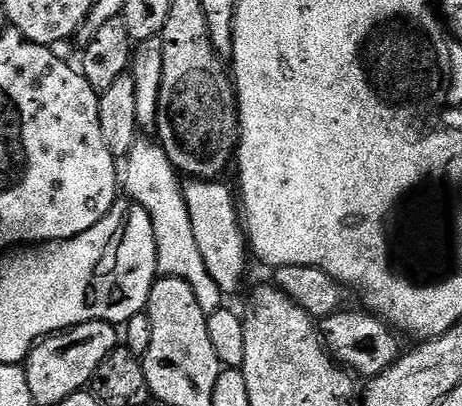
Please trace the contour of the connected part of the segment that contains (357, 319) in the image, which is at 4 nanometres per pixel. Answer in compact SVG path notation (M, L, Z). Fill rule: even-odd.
M340 310L321 320L321 339L328 352L342 367L363 378L380 376L389 366L398 362L401 355L400 337L396 329L370 310L347 312ZM360 372L360 373L359 373Z

